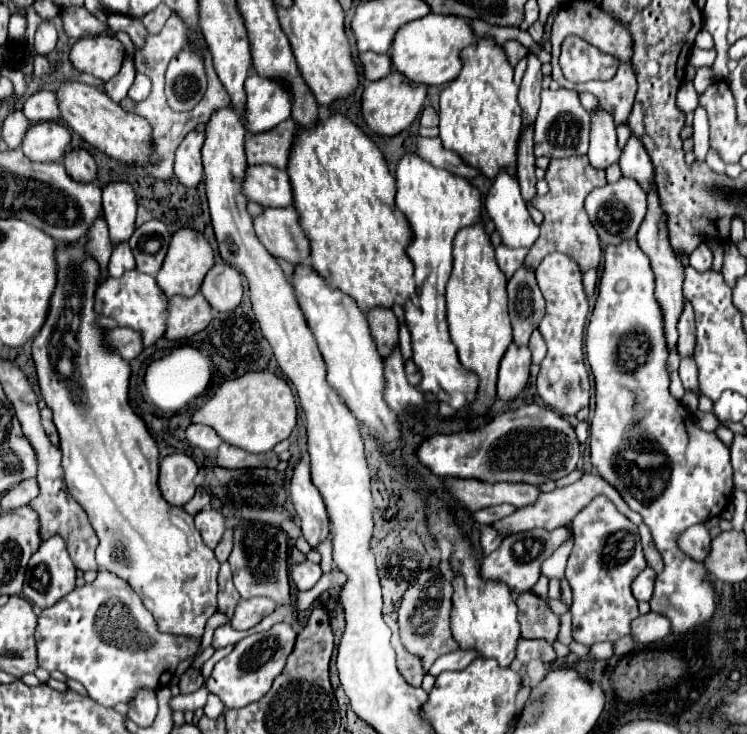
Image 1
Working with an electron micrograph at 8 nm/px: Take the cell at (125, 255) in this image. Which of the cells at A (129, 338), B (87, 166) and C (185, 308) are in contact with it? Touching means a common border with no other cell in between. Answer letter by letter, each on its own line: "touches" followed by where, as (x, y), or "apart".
A: apart
B: apart
C: apart

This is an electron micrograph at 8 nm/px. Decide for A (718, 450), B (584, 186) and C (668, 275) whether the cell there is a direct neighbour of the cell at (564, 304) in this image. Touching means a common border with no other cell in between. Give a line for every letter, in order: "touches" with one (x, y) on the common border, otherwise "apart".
A: touches (584, 346)
B: touches (575, 261)
C: apart

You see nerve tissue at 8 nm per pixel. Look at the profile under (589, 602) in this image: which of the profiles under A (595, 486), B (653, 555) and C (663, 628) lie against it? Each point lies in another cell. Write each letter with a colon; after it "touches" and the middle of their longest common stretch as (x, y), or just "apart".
A: touches (612, 502)
B: touches (641, 545)
C: touches (631, 622)

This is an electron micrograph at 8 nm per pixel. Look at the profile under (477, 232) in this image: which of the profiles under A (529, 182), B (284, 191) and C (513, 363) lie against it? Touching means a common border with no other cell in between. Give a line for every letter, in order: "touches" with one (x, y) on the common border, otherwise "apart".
A: apart
B: apart
C: touches (498, 368)

